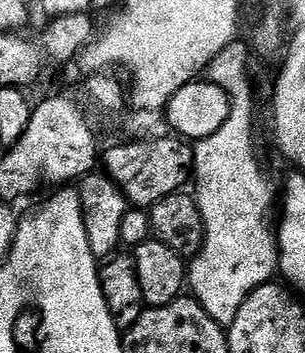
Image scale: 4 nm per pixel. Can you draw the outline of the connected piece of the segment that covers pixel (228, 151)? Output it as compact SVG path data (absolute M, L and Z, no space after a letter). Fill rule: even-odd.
M237 39L232 41L222 52L211 61L206 70L207 80L212 82L213 85L220 86L227 91L228 97L231 99L231 111L227 117L226 123L214 133L214 135L207 136L206 139L202 139L193 144L193 156L192 156L192 167L193 167L193 182L196 189L194 188L194 196L198 203L199 211L202 212L203 227L204 227L204 245L202 251L198 256L191 260L188 267L188 285L191 289L192 295L199 304L203 307L208 315L218 324L225 327L232 325L234 319L237 318L238 311L241 310L242 303L245 302L246 298L252 294L256 288L260 285L269 284L275 277L279 270L279 244L275 235L269 227L270 225L270 213L272 211L272 205L274 203L274 191L271 183L268 181L265 173L260 167L258 157L256 155L256 147L254 145L254 113L256 111L256 101L254 99L254 89L250 81L250 75L248 73L248 65L252 60L252 48L251 44L244 39Z

